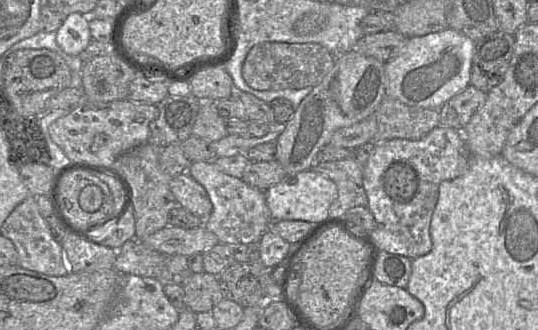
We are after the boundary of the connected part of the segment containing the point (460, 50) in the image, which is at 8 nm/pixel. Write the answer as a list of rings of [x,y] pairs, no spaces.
[[[449,27],[409,38],[405,49],[385,62],[385,94],[406,105],[439,109],[470,85],[475,44],[463,33]]]

